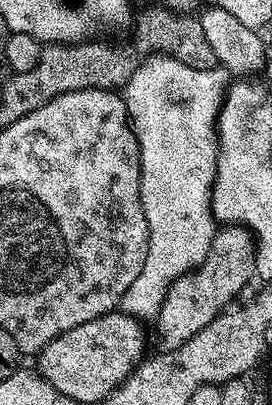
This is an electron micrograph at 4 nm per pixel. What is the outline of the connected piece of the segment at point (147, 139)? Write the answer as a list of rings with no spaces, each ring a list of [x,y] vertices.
[[[152,54],[146,57],[136,67],[131,79],[125,85],[127,116],[131,119],[131,129],[137,138],[137,146],[139,147],[139,189],[141,190],[141,206],[145,210],[145,222],[149,226],[149,246],[145,254],[145,266],[141,266],[141,274],[137,274],[136,280],[133,281],[133,286],[129,286],[129,290],[125,290],[125,294],[119,303],[119,308],[140,322],[154,321],[161,310],[161,302],[165,302],[165,294],[169,290],[169,286],[187,272],[194,272],[201,262],[205,262],[205,254],[209,254],[209,246],[213,242],[217,231],[217,221],[211,212],[211,187],[214,185],[215,163],[217,162],[218,154],[216,124],[228,85],[229,73],[222,66],[213,70],[193,70],[193,66],[185,66],[185,62],[174,60],[173,57],[162,54]]]

